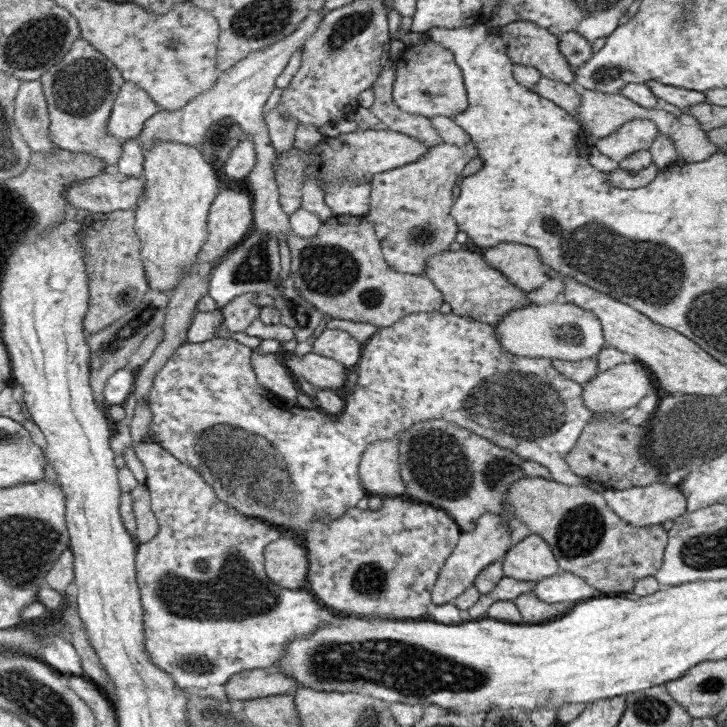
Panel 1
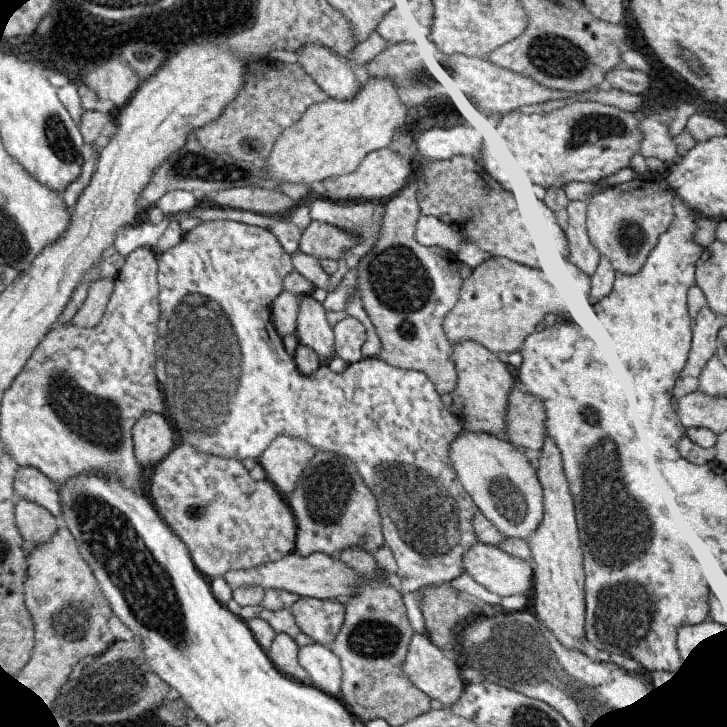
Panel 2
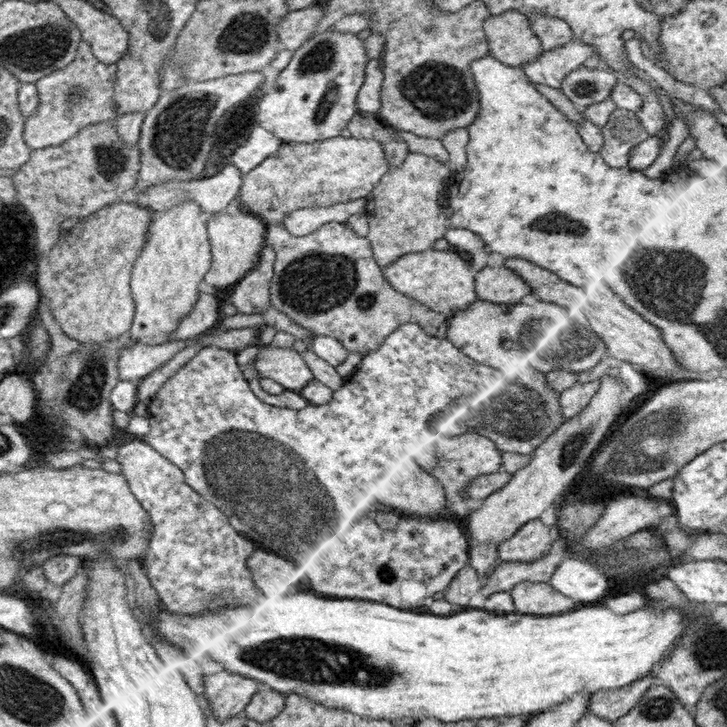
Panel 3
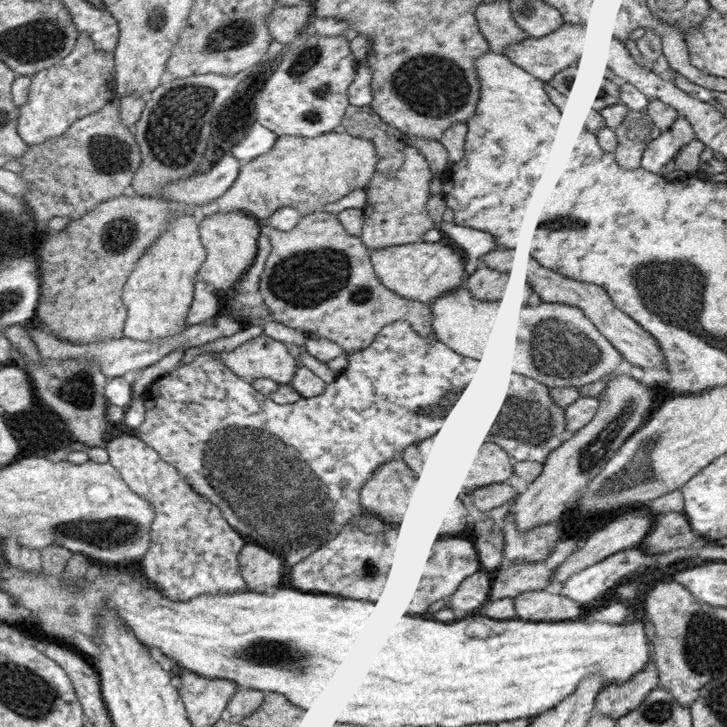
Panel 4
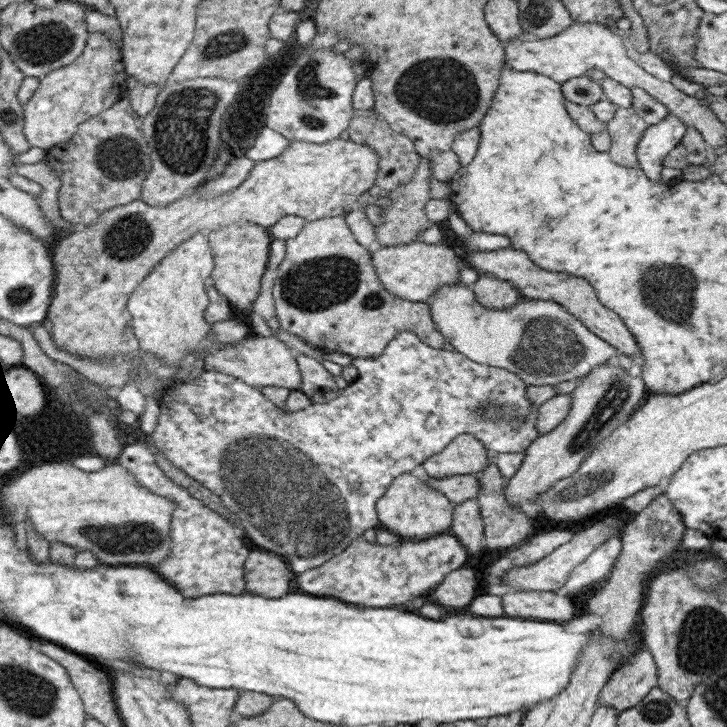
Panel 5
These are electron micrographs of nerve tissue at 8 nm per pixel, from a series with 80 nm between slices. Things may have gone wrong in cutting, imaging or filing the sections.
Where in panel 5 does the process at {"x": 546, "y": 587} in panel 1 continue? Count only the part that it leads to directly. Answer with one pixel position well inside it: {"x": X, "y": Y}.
{"x": 597, "y": 566}

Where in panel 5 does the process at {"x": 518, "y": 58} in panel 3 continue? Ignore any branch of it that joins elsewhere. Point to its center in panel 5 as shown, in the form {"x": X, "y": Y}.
{"x": 501, "y": 13}

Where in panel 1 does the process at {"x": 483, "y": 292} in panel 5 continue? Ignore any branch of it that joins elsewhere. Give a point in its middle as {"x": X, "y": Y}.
{"x": 522, "y": 265}

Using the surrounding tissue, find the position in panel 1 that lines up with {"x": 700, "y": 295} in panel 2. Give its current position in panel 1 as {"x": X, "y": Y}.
{"x": 531, "y": 72}

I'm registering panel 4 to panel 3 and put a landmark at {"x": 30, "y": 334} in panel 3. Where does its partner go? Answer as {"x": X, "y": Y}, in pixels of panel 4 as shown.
{"x": 24, "y": 327}

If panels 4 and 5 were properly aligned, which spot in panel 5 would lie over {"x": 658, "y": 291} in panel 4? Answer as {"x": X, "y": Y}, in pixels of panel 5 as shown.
{"x": 652, "y": 289}

